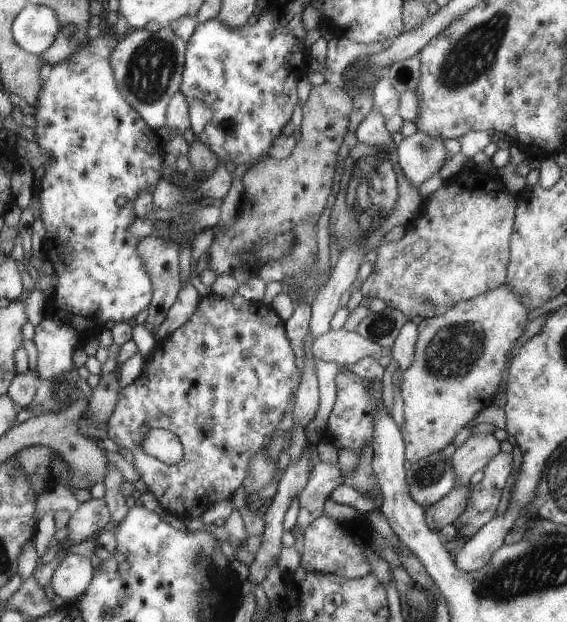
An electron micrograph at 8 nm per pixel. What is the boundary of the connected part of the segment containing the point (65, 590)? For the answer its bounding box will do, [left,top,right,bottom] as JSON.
[50,554,92,603]

